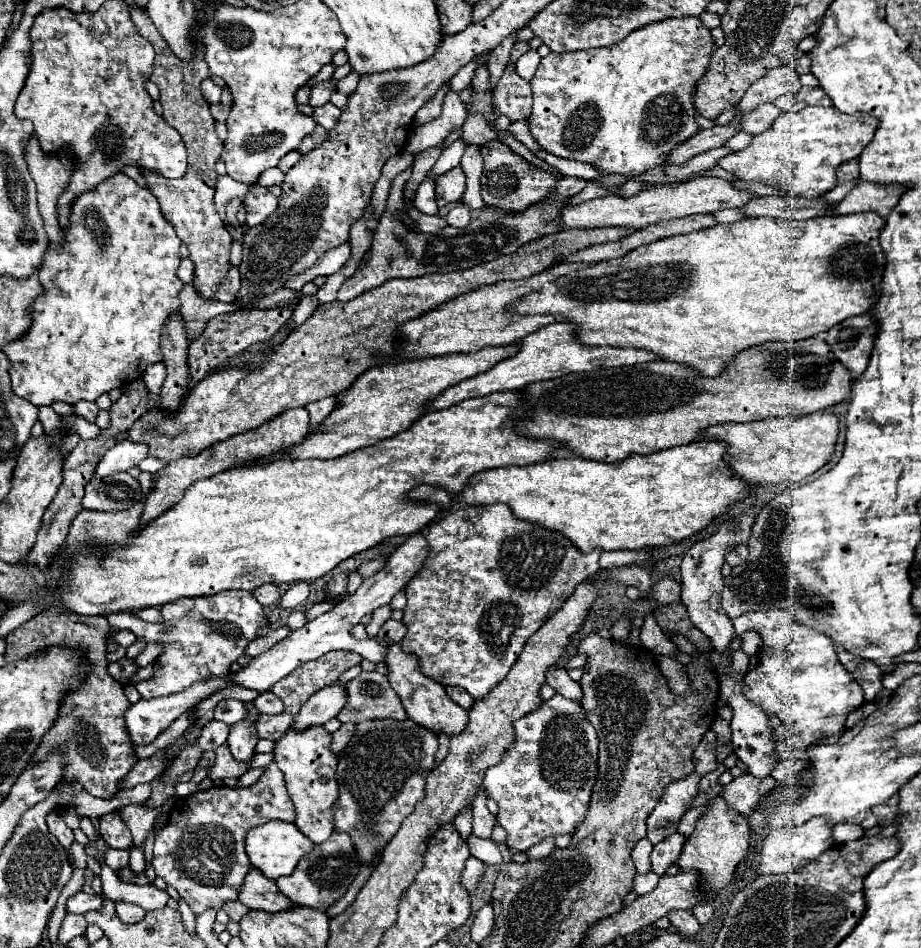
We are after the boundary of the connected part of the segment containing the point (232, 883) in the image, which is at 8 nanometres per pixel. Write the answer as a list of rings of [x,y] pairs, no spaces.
[[[272,762],[252,786],[212,786],[178,800],[172,808],[172,820],[156,834],[152,866],[156,876],[178,890],[194,916],[200,916],[208,908],[222,910],[226,902],[238,900],[244,876],[250,872],[250,860],[244,852],[248,830],[270,820],[294,822],[294,816],[294,804],[288,796],[282,770]]]

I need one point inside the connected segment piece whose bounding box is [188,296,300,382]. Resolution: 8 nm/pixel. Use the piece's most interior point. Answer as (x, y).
(242, 328)

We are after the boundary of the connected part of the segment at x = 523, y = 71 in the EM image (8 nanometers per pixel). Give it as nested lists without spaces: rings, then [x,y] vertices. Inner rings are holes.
[[[530,50],[530,52],[526,52],[524,56],[520,56],[520,60],[516,62],[516,72],[518,72],[522,78],[532,80],[538,64],[540,64],[540,54],[538,54],[536,50]]]

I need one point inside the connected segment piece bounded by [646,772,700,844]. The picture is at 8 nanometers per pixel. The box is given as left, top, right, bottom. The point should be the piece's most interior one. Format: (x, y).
(677, 798)

